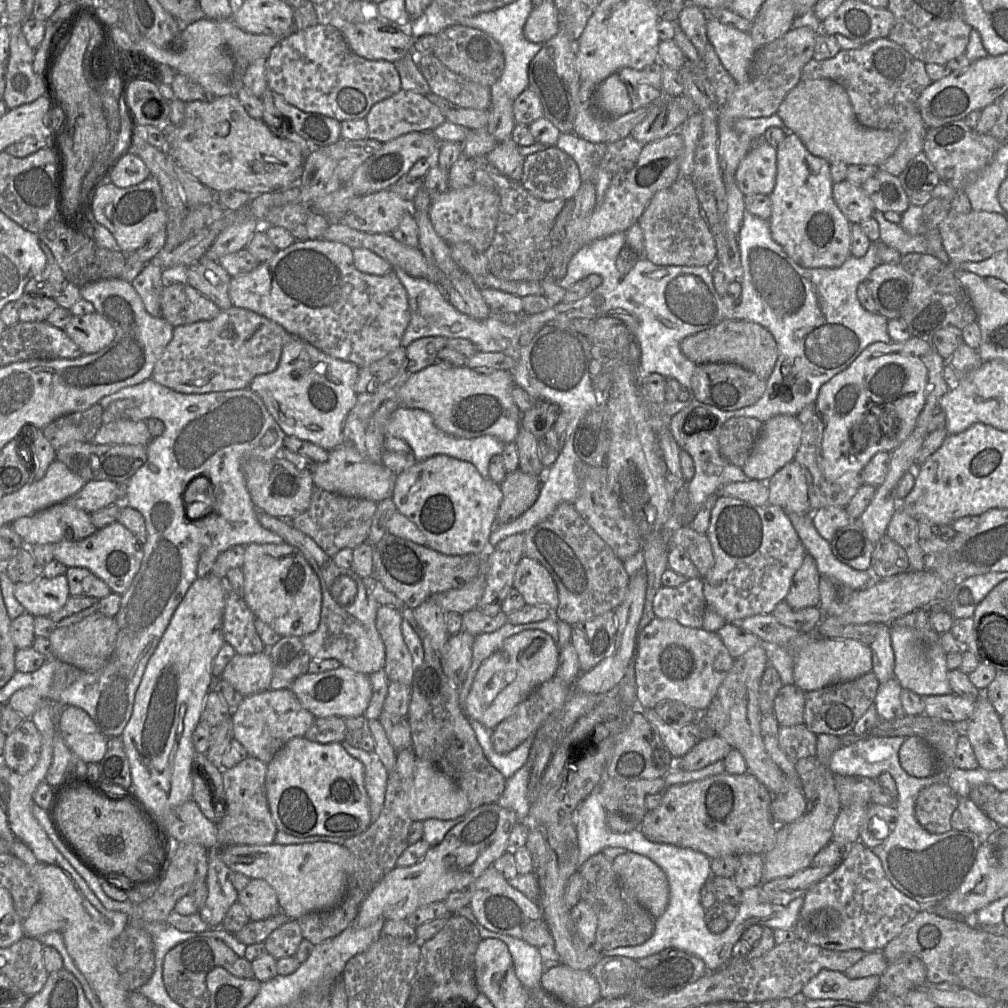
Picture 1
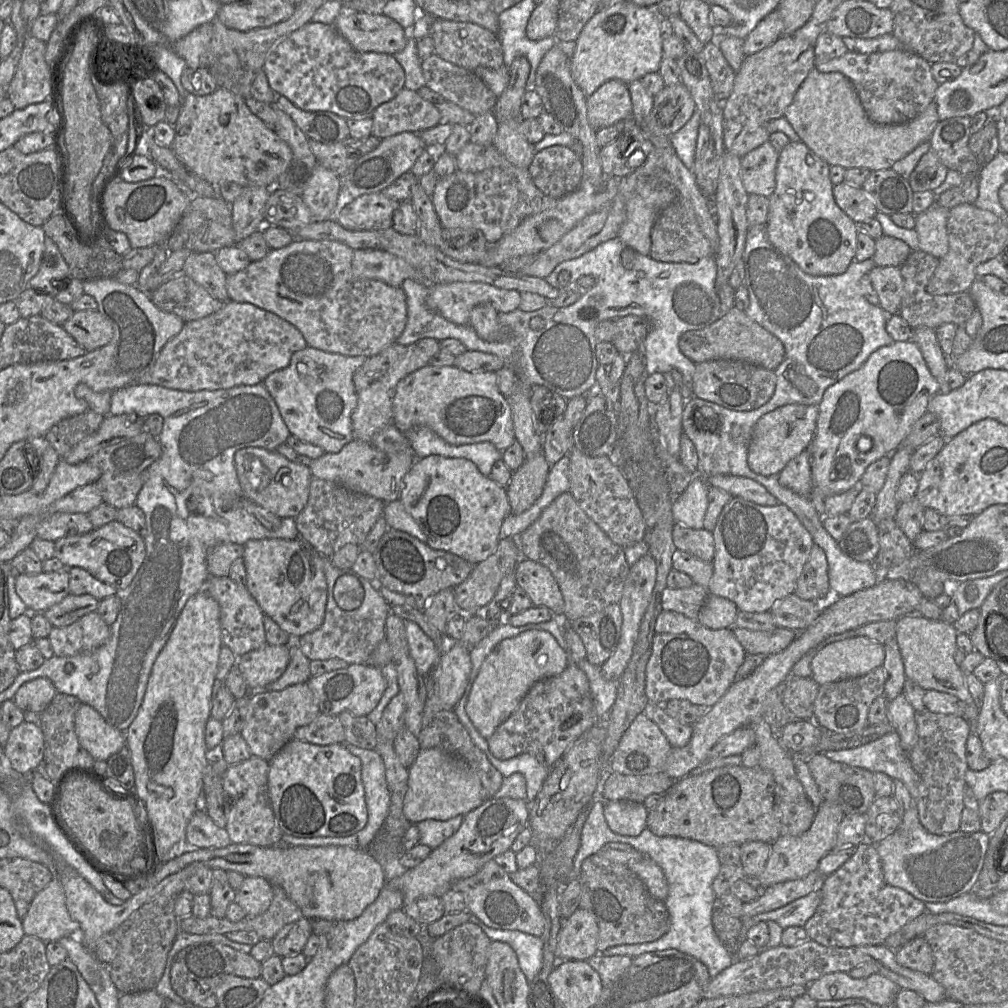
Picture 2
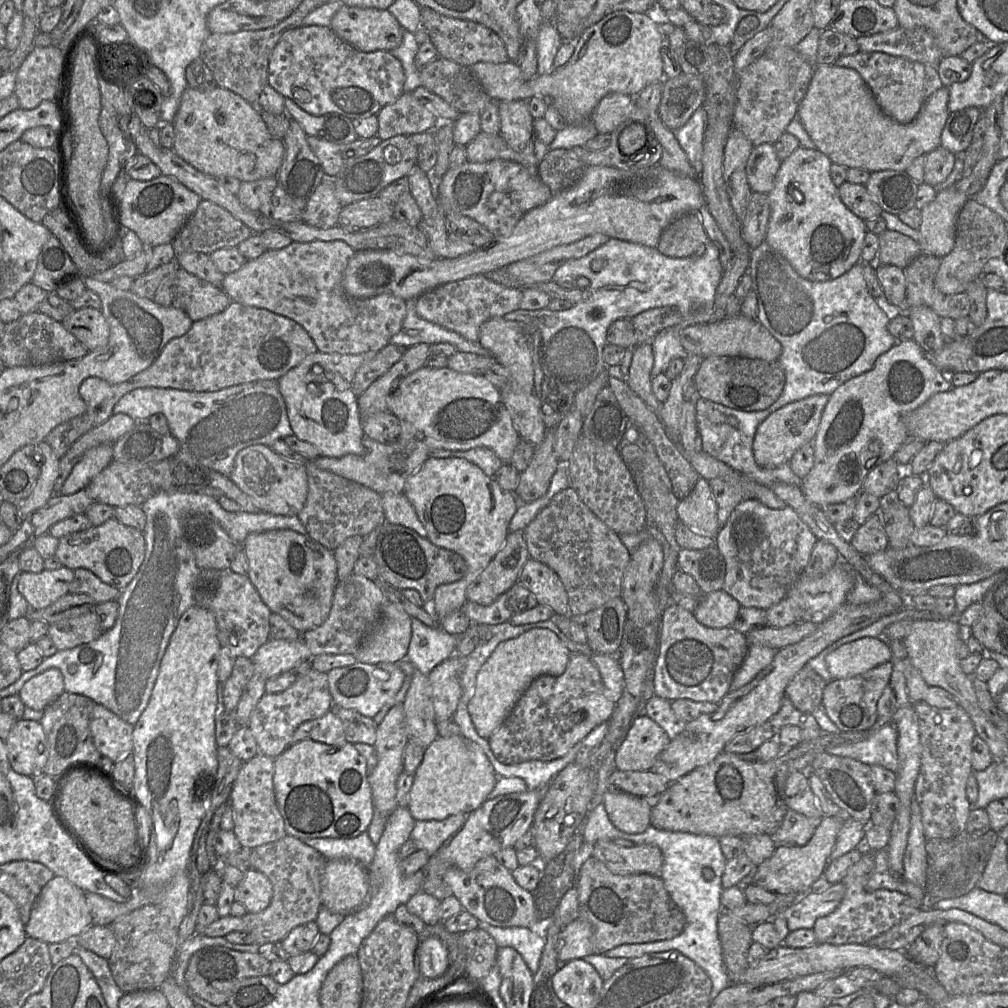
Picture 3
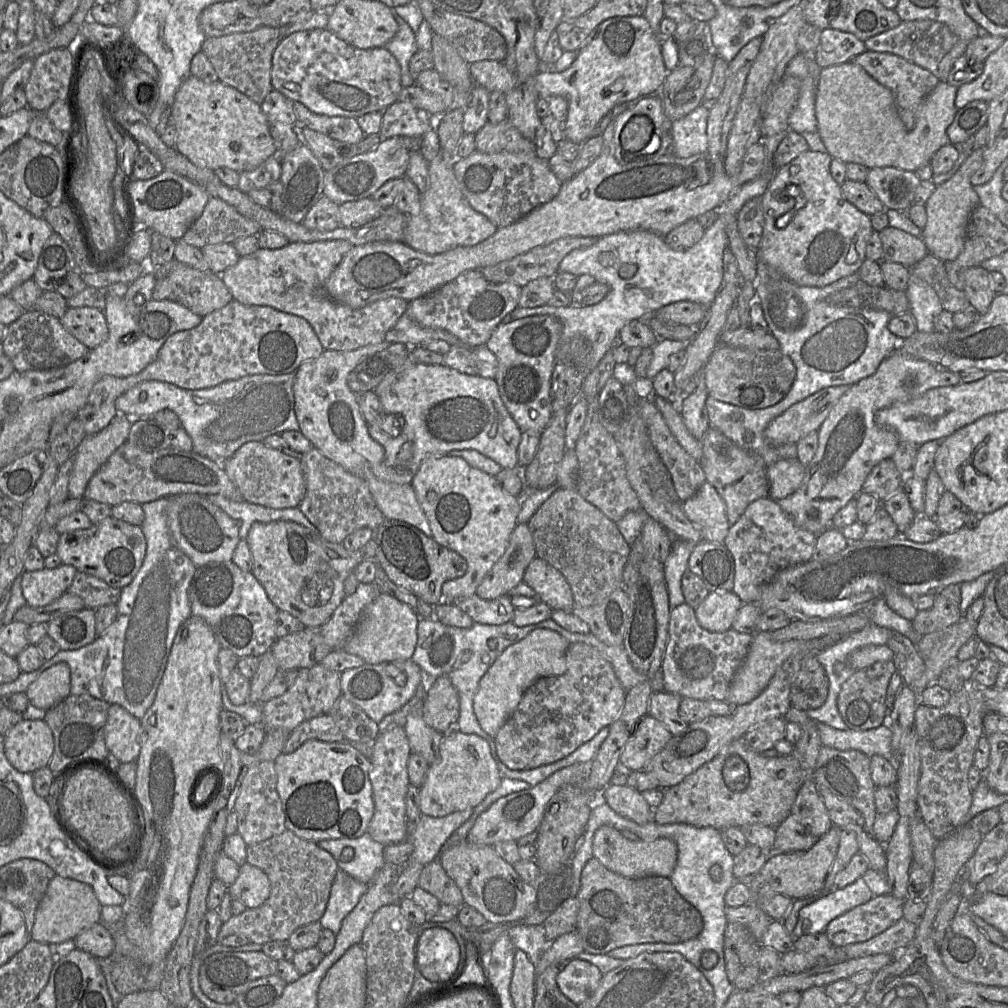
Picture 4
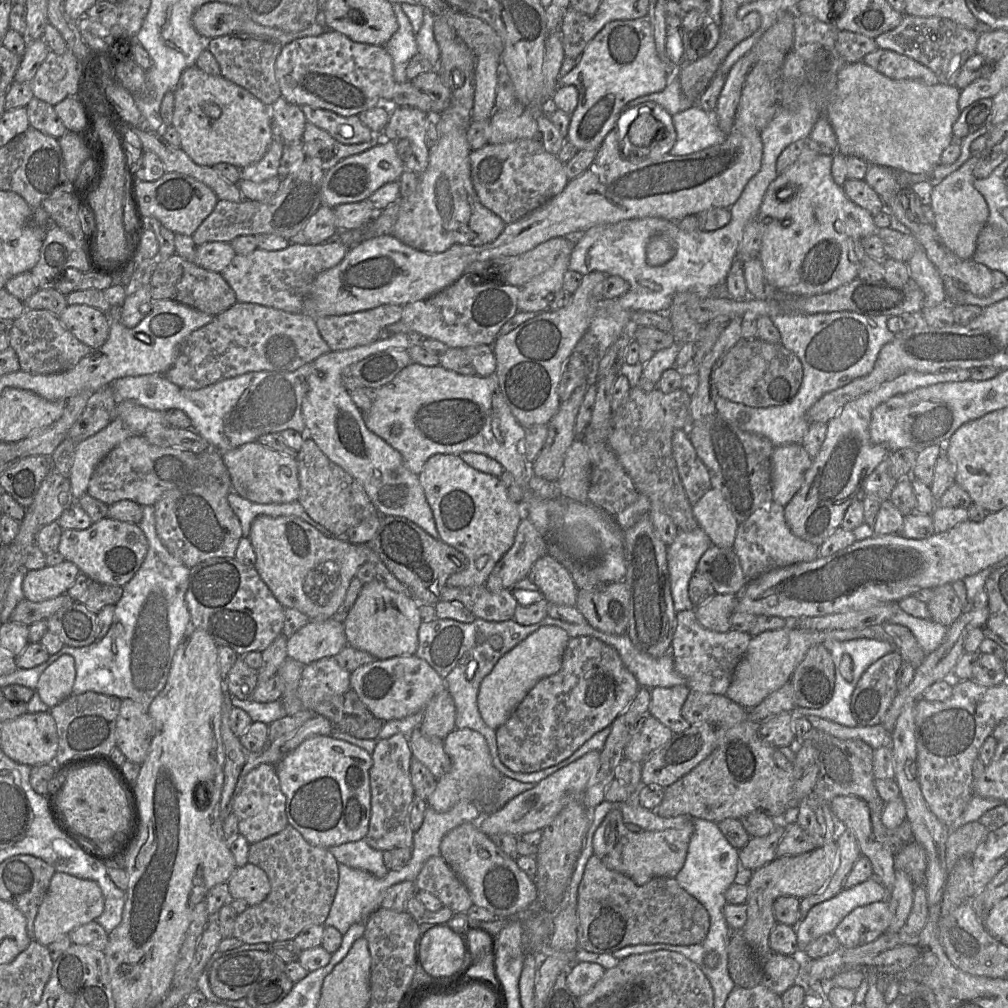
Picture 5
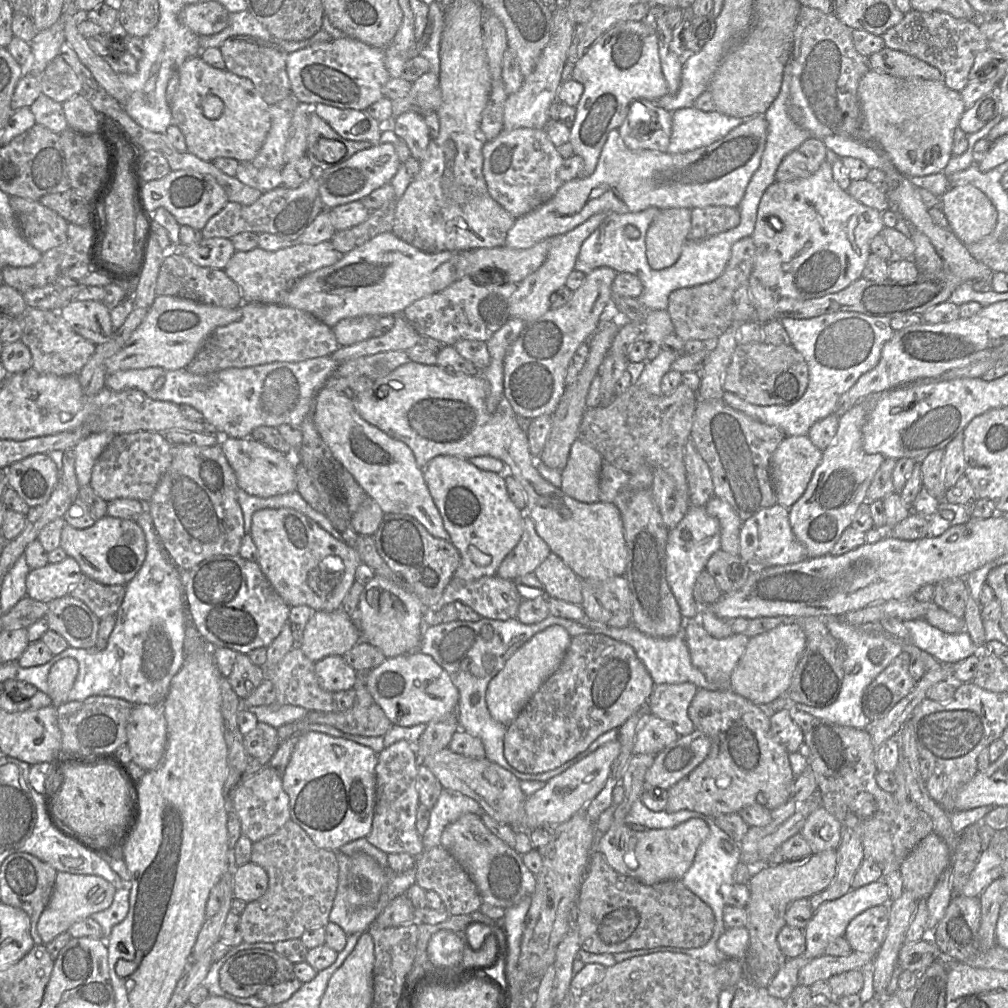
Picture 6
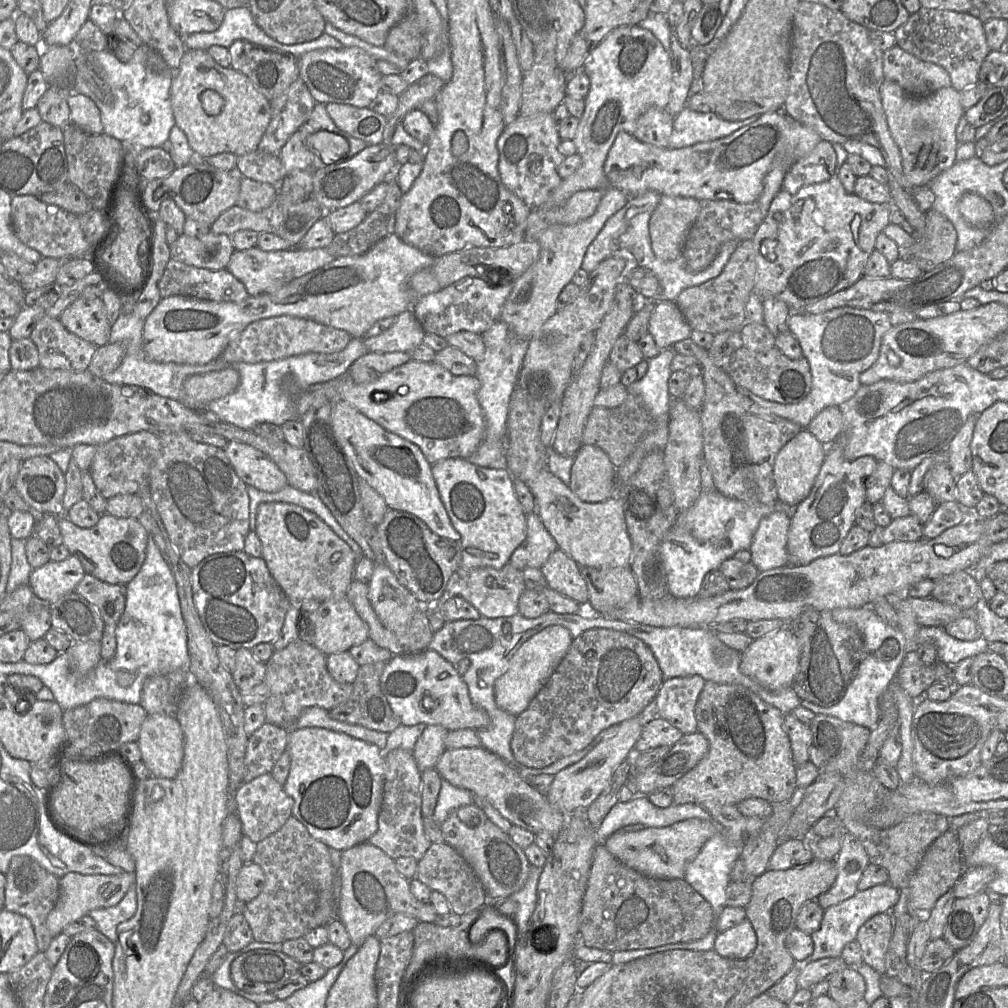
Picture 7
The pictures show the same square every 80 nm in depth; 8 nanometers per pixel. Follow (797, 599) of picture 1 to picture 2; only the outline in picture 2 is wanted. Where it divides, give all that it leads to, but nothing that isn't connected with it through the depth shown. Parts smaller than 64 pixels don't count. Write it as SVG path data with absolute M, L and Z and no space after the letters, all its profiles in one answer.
M813 544L807 562L797 580L794 594L802 600L821 599L830 592L828 563L824 550Z

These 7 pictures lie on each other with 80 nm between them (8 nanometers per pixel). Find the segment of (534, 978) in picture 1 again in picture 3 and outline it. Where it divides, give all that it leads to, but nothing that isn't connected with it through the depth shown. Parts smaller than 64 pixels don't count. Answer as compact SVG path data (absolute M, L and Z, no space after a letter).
M480 921L478 927L489 933L498 947L512 947L523 957L530 971L535 974L546 944L543 927L499 927Z

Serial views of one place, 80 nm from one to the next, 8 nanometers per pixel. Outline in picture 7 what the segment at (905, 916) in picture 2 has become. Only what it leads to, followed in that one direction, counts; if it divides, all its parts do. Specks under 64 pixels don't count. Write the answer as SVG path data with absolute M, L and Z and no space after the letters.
M879 913L868 919L858 930L856 941L862 950L863 963L875 969L881 976L890 973L886 954L893 931L891 913Z

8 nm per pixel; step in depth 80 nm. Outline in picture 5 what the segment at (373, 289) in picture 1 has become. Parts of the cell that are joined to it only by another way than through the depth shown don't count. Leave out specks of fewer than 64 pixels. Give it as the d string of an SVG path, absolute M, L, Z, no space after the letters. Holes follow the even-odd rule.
M337 238L321 244L290 243L287 248L278 251L256 248L247 255L236 254L221 275L234 290L238 302L306 313L305 301L312 282L317 275L339 264L348 250ZM385 304L350 314L319 316L315 322L332 351L347 350L376 341L385 326L401 321L402 310L402 306Z

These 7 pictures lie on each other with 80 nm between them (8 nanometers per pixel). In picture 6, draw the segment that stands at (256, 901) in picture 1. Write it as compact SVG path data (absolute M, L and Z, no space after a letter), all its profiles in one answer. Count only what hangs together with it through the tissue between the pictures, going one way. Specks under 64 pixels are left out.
M248 862L233 868L234 898L250 903L263 896L267 889L267 872L258 864Z

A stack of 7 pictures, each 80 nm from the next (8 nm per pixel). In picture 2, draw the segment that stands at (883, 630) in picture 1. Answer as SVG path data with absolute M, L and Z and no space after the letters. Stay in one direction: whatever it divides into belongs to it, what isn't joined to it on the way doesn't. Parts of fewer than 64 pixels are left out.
M890 639L884 644L885 659L882 666L885 669L886 681L884 695L888 701L903 693L906 682L903 659L896 639Z

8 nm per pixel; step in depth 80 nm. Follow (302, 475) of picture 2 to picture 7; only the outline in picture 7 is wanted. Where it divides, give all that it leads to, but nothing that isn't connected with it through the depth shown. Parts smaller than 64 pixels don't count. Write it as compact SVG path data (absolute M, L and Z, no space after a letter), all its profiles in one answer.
M231 440L224 451L246 485L264 492L277 492L288 485L286 476L275 462L255 447Z

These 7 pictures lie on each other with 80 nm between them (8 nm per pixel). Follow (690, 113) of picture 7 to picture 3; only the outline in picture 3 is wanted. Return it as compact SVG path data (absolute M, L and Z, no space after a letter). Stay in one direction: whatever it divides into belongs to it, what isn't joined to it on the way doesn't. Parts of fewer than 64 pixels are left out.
M699 107L682 127L673 131L680 147L687 156L689 163L698 173L698 165L703 155L704 134L707 125L707 115Z

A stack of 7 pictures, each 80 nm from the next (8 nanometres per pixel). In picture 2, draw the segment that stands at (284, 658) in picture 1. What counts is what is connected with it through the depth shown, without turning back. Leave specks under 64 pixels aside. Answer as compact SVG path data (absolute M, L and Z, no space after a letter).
M290 636L290 641L286 646L288 647L290 658L285 672L263 690L281 691L292 685L305 683L311 677L310 660L301 651L298 639Z

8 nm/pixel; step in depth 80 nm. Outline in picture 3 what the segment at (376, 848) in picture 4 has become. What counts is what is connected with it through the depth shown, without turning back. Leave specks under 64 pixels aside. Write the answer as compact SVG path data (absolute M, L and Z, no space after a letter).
M367 832L355 838L315 838L302 841L320 852L327 860L351 859L367 868L375 856L376 845Z

